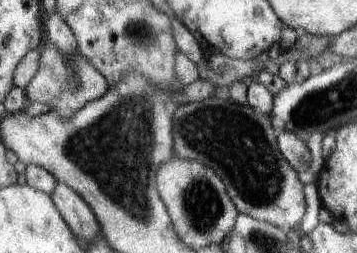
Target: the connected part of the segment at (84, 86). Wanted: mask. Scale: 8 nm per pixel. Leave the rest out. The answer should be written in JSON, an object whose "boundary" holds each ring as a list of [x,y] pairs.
{"boundary":[[[46,43],[42,48],[41,67],[38,76],[27,88],[30,103],[49,104],[51,110],[60,113],[65,119],[72,118],[89,102],[105,97],[111,89],[107,78],[79,50],[74,57],[66,57],[53,43]]]}

